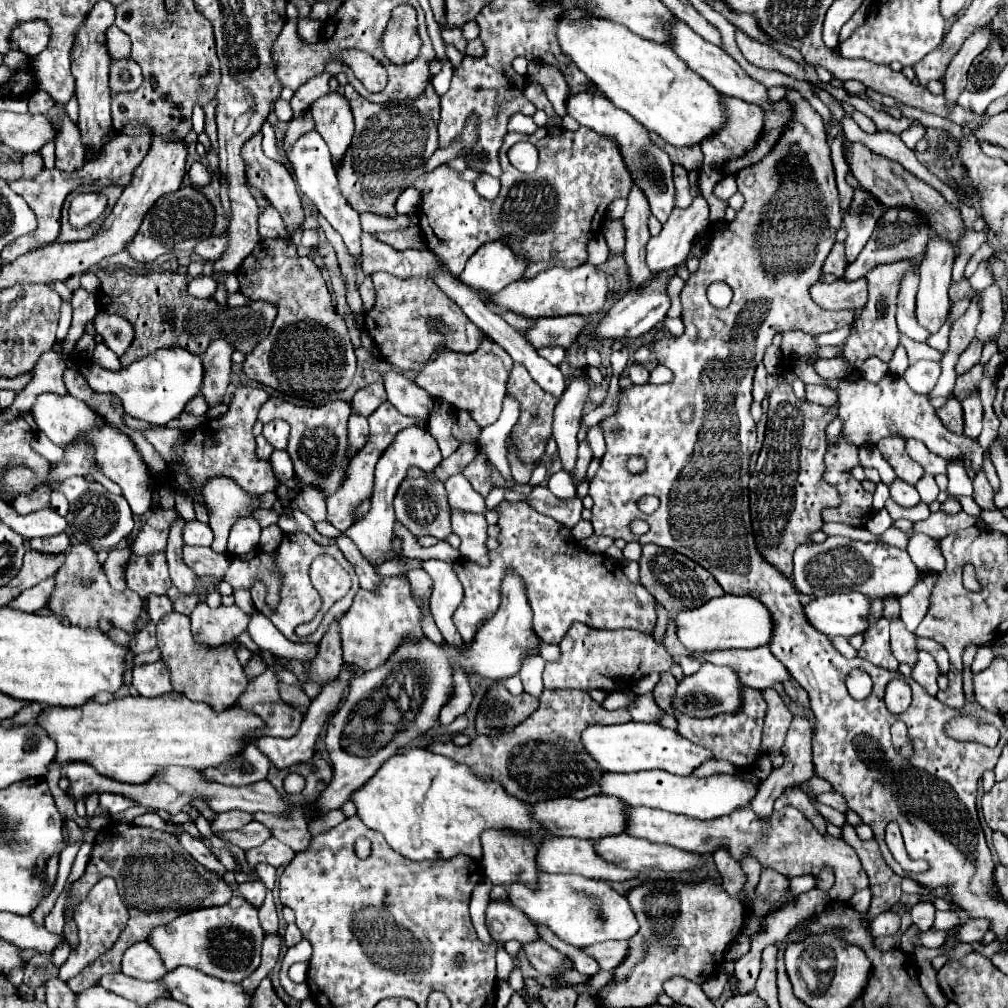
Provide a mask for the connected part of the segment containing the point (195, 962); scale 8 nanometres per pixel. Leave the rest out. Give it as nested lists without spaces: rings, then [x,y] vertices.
[[[233,895],[227,905],[195,909],[179,915],[169,925],[155,927],[149,943],[161,953],[167,971],[187,965],[221,981],[241,983],[261,963],[263,929],[257,919],[257,909],[243,897]]]

